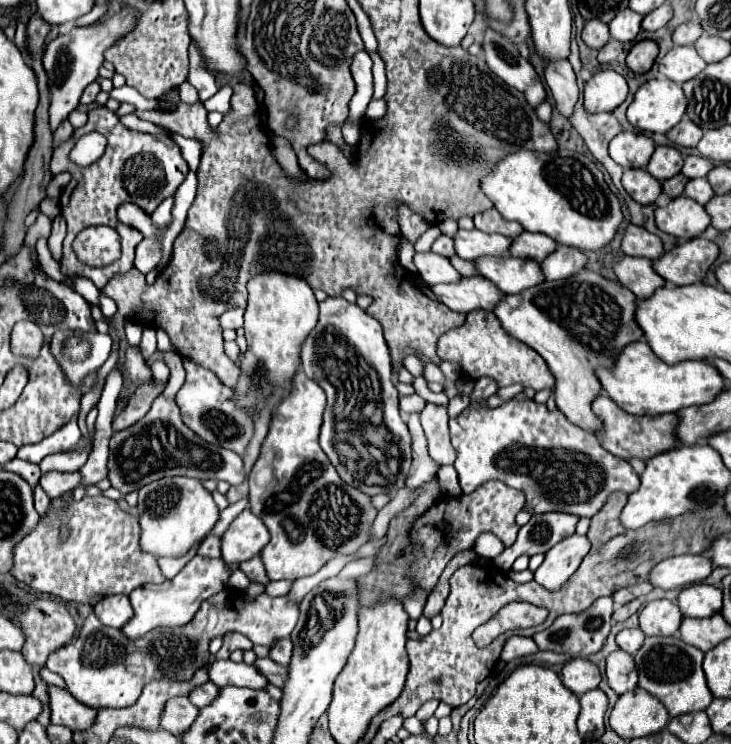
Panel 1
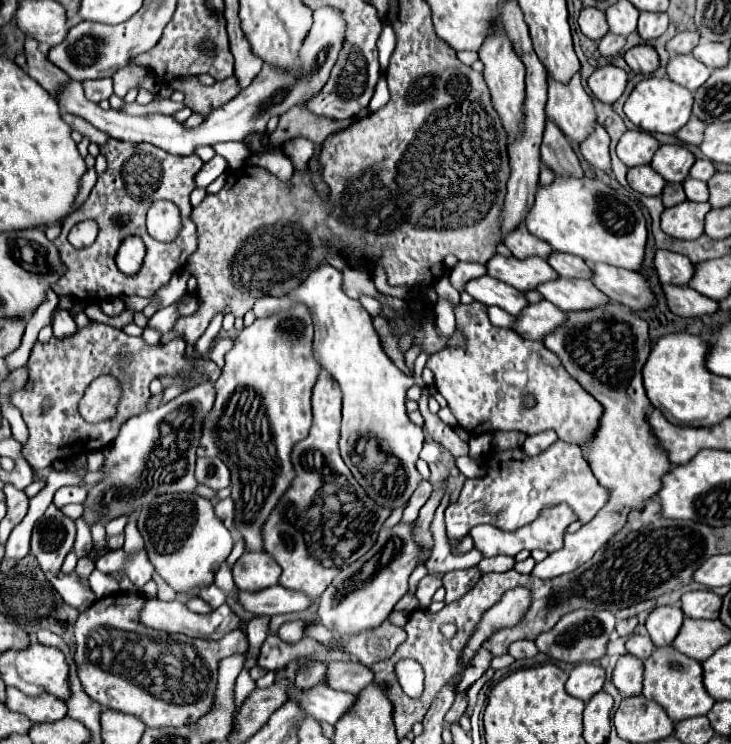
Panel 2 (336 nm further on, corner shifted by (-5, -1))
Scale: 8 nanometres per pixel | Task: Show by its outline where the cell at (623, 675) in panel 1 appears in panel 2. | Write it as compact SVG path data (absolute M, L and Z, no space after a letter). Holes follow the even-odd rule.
M622 655L616 661L612 683L622 693L622 697L634 697L642 693L642 675L644 663L632 655Z

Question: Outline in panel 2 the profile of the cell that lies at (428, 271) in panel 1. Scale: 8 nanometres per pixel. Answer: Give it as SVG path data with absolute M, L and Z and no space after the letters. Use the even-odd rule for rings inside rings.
M484 275L480 279L472 279L466 283L466 291L480 303L484 305L496 305L504 311L508 311L510 315L520 315L524 307L528 307L530 303L526 301L524 293L520 293L518 289L512 289L506 283L500 283L498 279L492 279L490 275Z

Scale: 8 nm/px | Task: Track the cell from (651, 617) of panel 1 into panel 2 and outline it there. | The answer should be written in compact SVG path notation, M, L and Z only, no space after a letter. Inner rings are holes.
M678 605L656 607L646 619L646 629L654 645L656 647L670 645L682 627L682 619L684 619L684 613Z

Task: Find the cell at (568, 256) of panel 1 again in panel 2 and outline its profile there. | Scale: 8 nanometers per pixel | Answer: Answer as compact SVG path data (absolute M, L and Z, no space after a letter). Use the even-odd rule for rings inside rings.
M604 263L592 265L592 271L592 283L612 301L622 303L632 311L656 307L656 295L652 293L650 283L640 273L632 273L628 269L618 269Z

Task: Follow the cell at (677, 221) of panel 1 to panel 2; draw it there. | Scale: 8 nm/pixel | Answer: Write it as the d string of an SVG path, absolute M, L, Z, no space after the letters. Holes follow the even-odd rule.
M684 201L676 207L664 209L662 231L676 239L698 239L704 233L704 217L710 211L710 203Z

